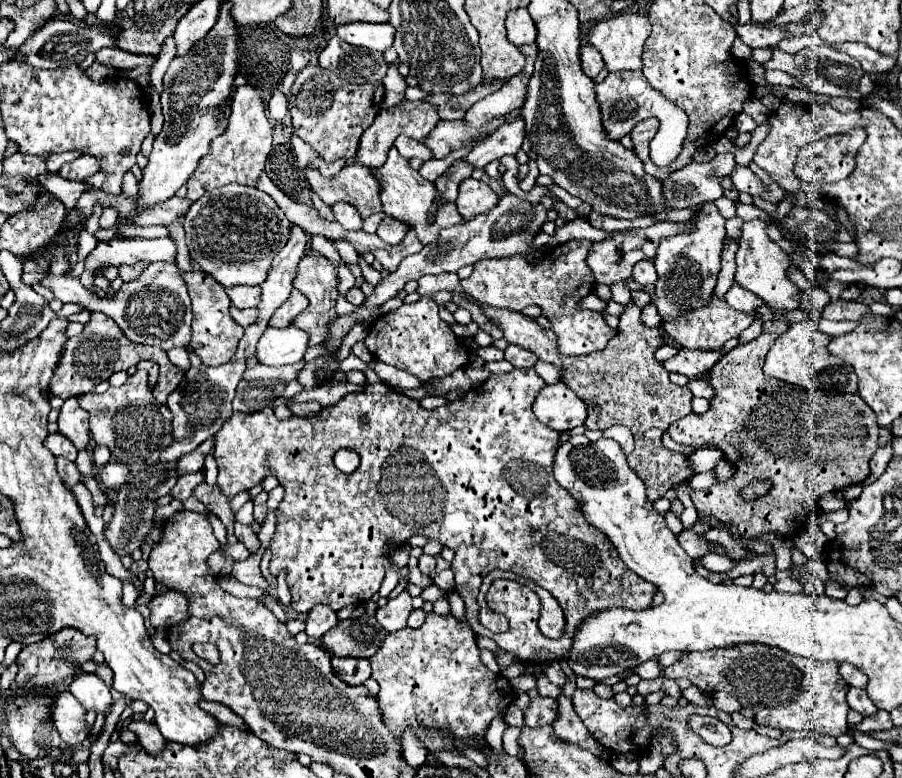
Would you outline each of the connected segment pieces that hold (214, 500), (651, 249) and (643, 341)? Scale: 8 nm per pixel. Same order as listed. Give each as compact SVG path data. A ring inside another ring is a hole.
M201 483L195 493L193 493L211 513L215 513L227 527L227 533L229 533L229 545L235 545L237 543L237 537L233 533L233 521L235 521L235 513L231 511L229 507L229 497L223 495L217 487L209 487L207 483Z
M657 223L657 225L651 225L647 229L629 229L627 233L617 233L601 243L593 243L589 255L587 255L587 265L591 267L593 275L595 275L595 281L597 283L605 283L605 285L613 285L617 281L625 281L631 277L631 271L633 271L633 265L641 259L651 259L655 261L655 251L657 251L657 245L661 241L661 237L665 235L675 235L675 233L681 233L685 229L689 229L691 225L689 223Z
M485 305L483 309L503 329L509 343L533 351L539 361L561 367L561 381L571 391L575 391L581 401L585 401L587 415L593 421L593 429L607 429L611 425L625 425L631 429L635 437L635 449L627 457L627 463L645 483L651 503L661 499L671 489L671 485L691 479L695 475L685 455L671 453L661 443L661 435L669 429L673 419L681 419L691 413L693 393L687 387L673 385L669 381L669 373L661 367L661 361L655 359L655 351L663 345L661 333L657 329L641 325L641 309L637 305L625 305L625 313L621 315L619 323L619 335L615 335L603 351L595 351L583 357L561 355L557 349L555 333L551 329L545 331L531 317Z

